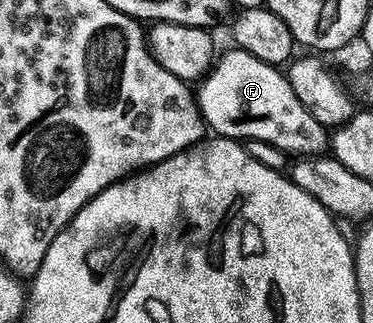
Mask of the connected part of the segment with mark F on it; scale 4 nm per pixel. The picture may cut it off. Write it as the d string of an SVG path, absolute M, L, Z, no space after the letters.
M230 47L221 57L222 54L196 85L198 110L211 134L229 137L239 143L263 140L286 155L322 155L327 152L327 126L312 119L308 107L296 99L292 83L279 66L269 65L237 47Z

